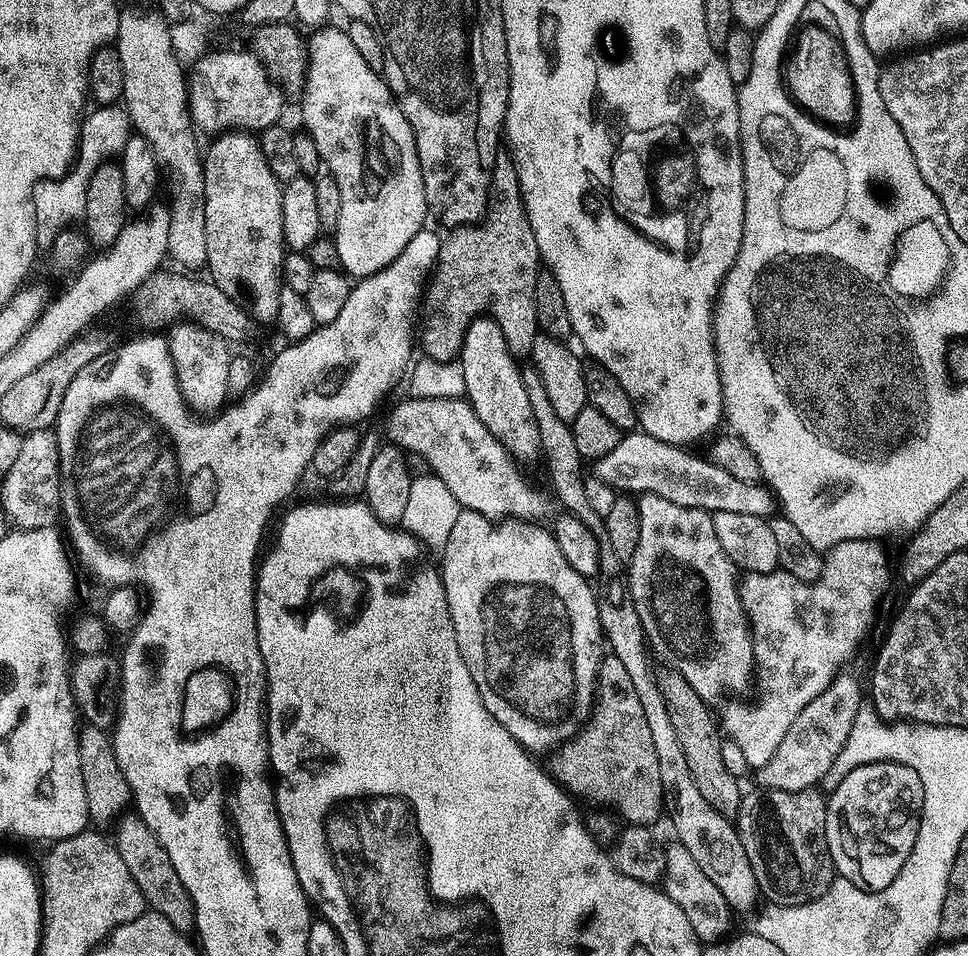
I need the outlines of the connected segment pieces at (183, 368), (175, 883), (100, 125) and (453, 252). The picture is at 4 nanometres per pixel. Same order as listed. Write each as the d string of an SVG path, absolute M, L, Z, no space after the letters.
M176 322L166 332L168 349L172 355L180 393L184 400L199 413L219 413L229 399L229 367L234 355L228 341L216 332L193 322Z
M132 810L125 811L115 821L114 827L116 849L118 854L122 854L122 862L126 862L126 870L130 870L130 878L138 882L138 890L142 890L145 905L164 915L179 932L191 933L196 926L196 911L190 894L186 886L182 886L182 878L178 878L178 870L174 870L174 862L170 862L170 854L166 854L162 842L158 842L150 826L146 826L146 822L142 822L142 818Z
M116 104L101 105L95 107L94 110L89 115L87 113L81 121L80 137L77 140L77 156L73 160L69 170L61 177L40 180L35 184L35 188L32 191L35 212L35 238L39 249L51 249L53 240L57 237L58 232L63 231L68 225L75 223L83 217L86 204L86 189L89 186L90 176L97 169L97 166L105 163L113 156L119 155L119 152L125 148L126 142L132 135L131 122L123 107Z
M507 147L496 149L492 181L488 187L488 210L479 224L467 228L451 229L441 239L440 249L432 275L422 297L422 319L418 324L418 344L424 347L423 355L438 362L455 361L464 344L464 332L468 323L487 314L502 330L508 349L517 358L527 357L538 335L538 314L534 306L534 282L542 271L542 261L530 218L522 198L518 182L518 170L512 161L512 153Z

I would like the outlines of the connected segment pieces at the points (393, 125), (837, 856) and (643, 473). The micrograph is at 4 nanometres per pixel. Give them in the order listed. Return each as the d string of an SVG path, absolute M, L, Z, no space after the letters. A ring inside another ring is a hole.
M332 27L315 31L312 40L307 41L309 71L300 112L304 115L303 131L314 138L320 159L331 172L334 182L338 182L338 194L342 194L342 214L338 214L334 229L340 268L349 277L363 278L373 276L394 262L394 258L402 254L406 242L425 227L430 213L410 122L402 114L381 73L370 70L362 54L354 50L354 42L350 42L347 31L340 29L339 32Z
M888 760L874 762L873 764L863 764L854 770L850 770L850 774L846 774L846 778L842 778L842 782L838 782L838 786L831 789L830 795L827 797L827 802L826 842L832 855L832 865L836 868L837 873L843 879L854 882L854 886L864 892L886 890L886 886L890 886L890 882L894 882L894 878L898 878L898 870L902 870L906 858L910 858L910 850L914 850L914 842L918 838L920 811L924 805L924 791L922 790L922 782L918 778L918 774L914 770L910 770L910 766L906 766L905 764L892 764Z
M633 430L621 435L618 446L614 446L610 454L595 461L594 476L621 493L636 492L635 494L661 496L666 498L666 502L674 502L677 506L687 508L700 508L703 512L754 514L765 518L773 515L774 493L771 488L761 483L738 482L734 475L720 469L708 458L702 460L688 452L691 451L675 444L658 442L658 438L642 430Z

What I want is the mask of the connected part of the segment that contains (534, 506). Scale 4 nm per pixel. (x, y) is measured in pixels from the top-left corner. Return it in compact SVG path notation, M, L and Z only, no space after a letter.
M454 397L426 398L425 400L406 398L396 408L392 422L388 426L387 439L403 448L405 453L422 454L429 469L450 489L450 494L460 503L461 509L477 512L493 522L540 522L548 512L544 496L520 473L521 465L486 426L474 414L467 399Z

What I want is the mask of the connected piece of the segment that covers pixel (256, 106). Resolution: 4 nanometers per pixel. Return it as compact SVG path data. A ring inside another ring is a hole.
M255 51L216 52L205 54L190 72L187 85L187 106L191 123L211 134L225 130L263 130L281 123L284 112L283 87L270 75ZM256 128L256 129L252 129Z

